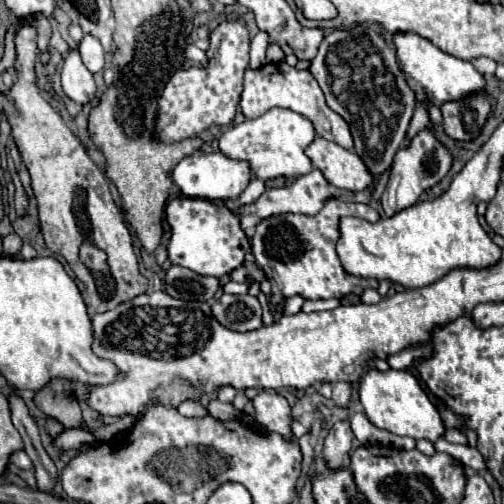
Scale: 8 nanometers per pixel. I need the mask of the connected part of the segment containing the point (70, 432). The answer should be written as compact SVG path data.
M68 428L60 434L60 438L54 442L56 446L60 448L74 448L74 450L80 450L88 444L96 444L96 438L88 432L88 430L82 430L82 428Z

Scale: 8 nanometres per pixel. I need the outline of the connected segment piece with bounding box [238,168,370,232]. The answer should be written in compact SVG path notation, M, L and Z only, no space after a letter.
M312 170L310 174L306 176L300 176L292 186L284 186L284 188L270 188L266 190L254 204L250 206L244 206L238 216L240 216L240 222L242 222L242 228L246 232L250 232L262 218L268 218L268 216L274 216L274 214L284 214L284 212L296 212L296 214L306 214L306 216L312 216L312 214L318 214L324 206L326 200L330 198L340 198L344 202L362 202L362 204L368 204L370 202L370 190L364 190L364 192L348 192L348 190L338 190L330 184L320 170Z

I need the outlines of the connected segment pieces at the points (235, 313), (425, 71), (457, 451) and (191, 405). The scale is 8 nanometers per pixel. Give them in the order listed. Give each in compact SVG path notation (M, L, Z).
M224 294L222 298L212 302L212 314L222 326L236 332L250 332L262 328L260 302L250 294Z
M398 34L392 36L394 44L396 44L396 52L398 52L398 60L402 64L404 74L408 74L414 82L418 82L426 92L430 92L430 96L434 98L436 104L444 104L444 102L454 102L454 100L462 100L470 94L476 92L484 92L486 88L486 80L482 78L482 74L472 66L472 62L460 60L452 54L442 52L440 48L436 48L434 44L430 44L426 38L422 36L414 36L414 34Z
M443 437L434 443L437 452L450 454L455 459L460 460L466 466L472 466L474 470L486 470L486 462L482 458L482 454L476 448L462 446L460 444L452 444Z
M184 400L178 410L180 410L184 416L190 416L190 418L194 418L194 416L206 416L206 414L208 414L208 408L202 406L198 400Z

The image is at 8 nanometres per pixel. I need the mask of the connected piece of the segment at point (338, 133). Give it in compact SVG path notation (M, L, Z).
M286 62L266 64L258 70L250 70L250 68L246 70L246 74L244 74L244 92L242 92L242 100L240 100L242 114L246 118L258 118L274 106L288 108L288 110L294 110L294 112L306 116L308 120L312 120L316 132L322 138L326 138L330 142L336 142L346 150L354 150L354 140L352 140L348 124L344 122L344 118L340 114L336 114L334 110L328 108L322 88L318 86L318 82L314 80L314 76L308 70L296 70L296 68L288 66Z

